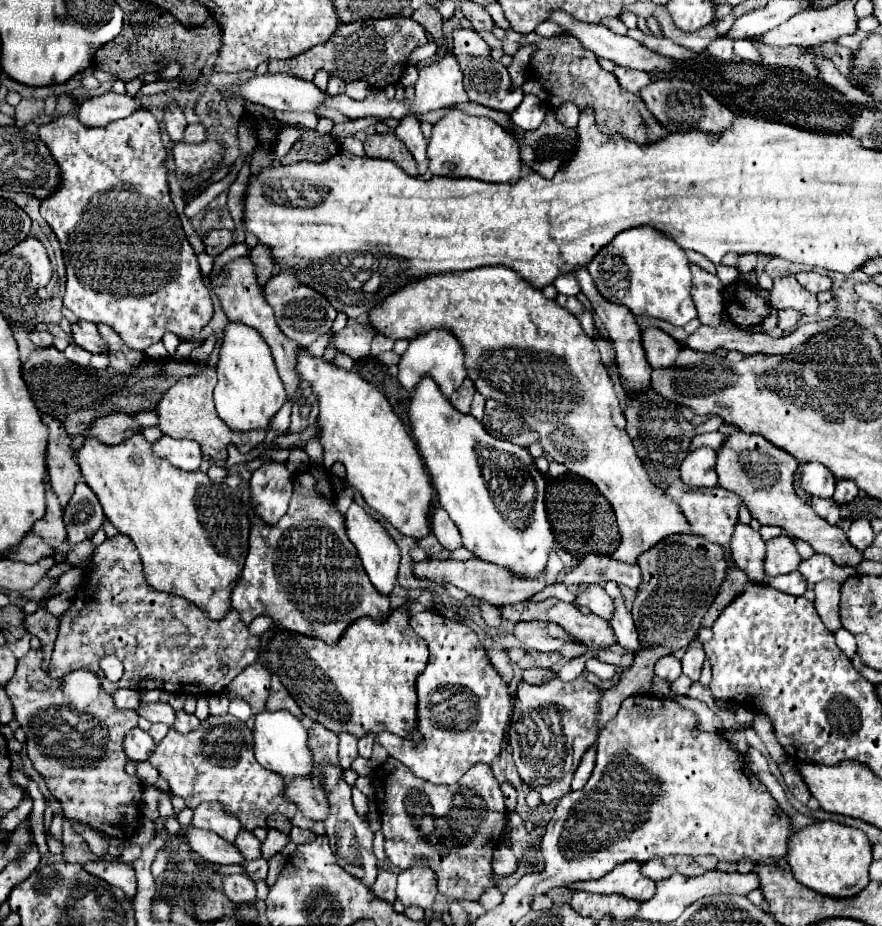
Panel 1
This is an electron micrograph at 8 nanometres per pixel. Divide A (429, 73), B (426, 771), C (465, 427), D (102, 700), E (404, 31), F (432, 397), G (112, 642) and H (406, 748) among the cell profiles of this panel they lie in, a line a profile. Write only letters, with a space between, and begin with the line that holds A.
A
B H
C F
D
E
G

